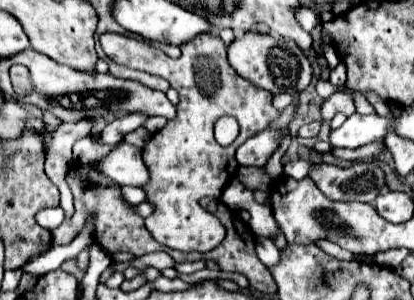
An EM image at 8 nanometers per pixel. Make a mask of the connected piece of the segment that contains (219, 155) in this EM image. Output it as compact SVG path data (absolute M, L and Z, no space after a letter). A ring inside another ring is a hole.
M105 33L99 41L111 61L159 75L181 95L175 119L171 119L161 131L153 133L149 143L141 149L143 163L149 169L149 183L143 185L147 195L145 201L155 207L155 211L145 219L145 227L161 245L171 249L185 253L207 253L215 249L225 239L225 227L199 205L199 199L221 195L221 189L237 175L239 165L235 161L235 149L279 117L279 111L271 105L271 95L233 71L227 63L225 43L217 33L201 33L201 37L193 37L193 41L181 45L179 59L169 59L147 41L119 33ZM223 115L235 117L241 125L239 137L229 147L221 147L213 137L213 123Z

